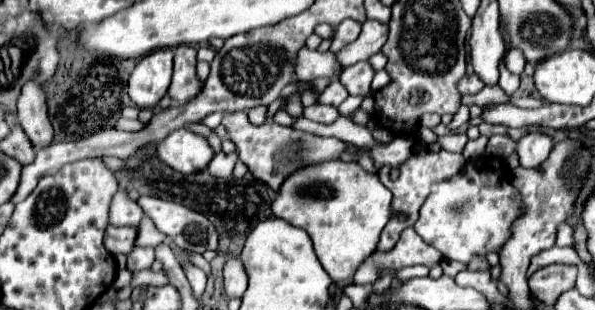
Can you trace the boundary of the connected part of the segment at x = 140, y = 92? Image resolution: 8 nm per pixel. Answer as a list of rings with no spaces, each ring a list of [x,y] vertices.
[[[157,49],[145,55],[129,77],[129,97],[139,109],[155,107],[169,89],[173,73],[173,49]]]

